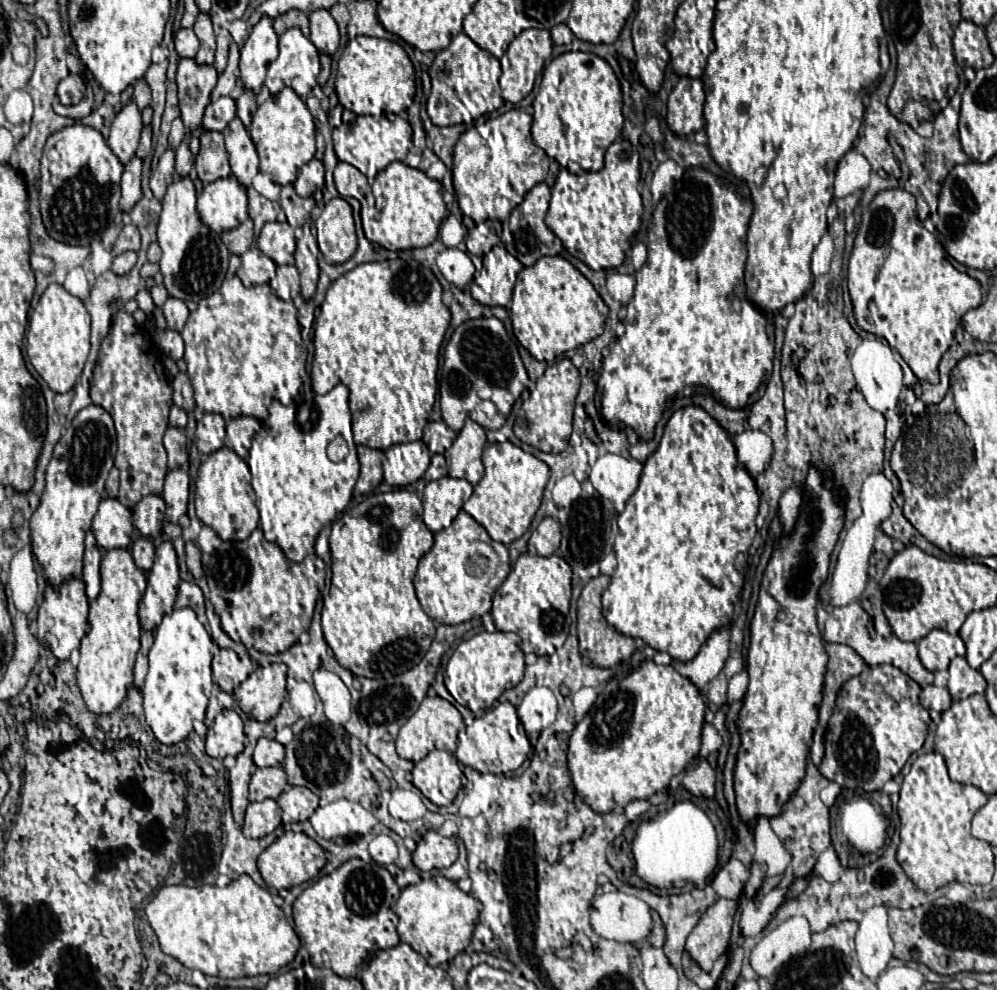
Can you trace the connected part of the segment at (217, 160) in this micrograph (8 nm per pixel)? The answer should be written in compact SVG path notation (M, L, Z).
M203 130L201 134L201 150L195 158L197 174L199 180L209 184L215 182L217 178L225 178L231 174L229 168L229 154L223 144L223 134L221 132L209 132Z

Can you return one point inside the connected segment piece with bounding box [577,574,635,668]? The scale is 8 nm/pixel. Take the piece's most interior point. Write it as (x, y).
(604, 645)

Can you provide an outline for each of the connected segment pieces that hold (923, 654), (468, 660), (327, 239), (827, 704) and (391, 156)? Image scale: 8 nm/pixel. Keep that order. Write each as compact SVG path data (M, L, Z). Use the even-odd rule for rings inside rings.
M931 630L925 638L917 642L919 658L927 670L945 670L949 662L958 656L965 656L966 647L958 634L945 630Z
M499 630L493 634L481 632L461 642L455 648L453 656L447 662L445 686L461 706L467 706L473 712L479 712L479 710L491 708L505 690L517 686L523 680L523 670L525 670L525 660L519 648L517 634L499 632Z
M343 198L329 200L314 225L319 250L329 264L343 264L355 254L357 236L353 214Z
M825 642L825 650L829 656L827 672L825 672L825 690L823 690L823 702L819 706L819 724L813 734L815 744L811 746L811 760L815 766L819 766L819 762L823 758L823 732L831 718L837 690L849 678L861 674L863 666L865 666L863 658L853 648L849 648L845 644L827 644Z
M385 114L381 120L373 116L357 116L351 124L341 124L339 128L332 131L333 144L337 158L341 162L347 162L355 166L359 172L363 172L369 180L385 170L391 162L399 160L403 162L407 158L407 152L413 147L413 130L409 122L397 114Z

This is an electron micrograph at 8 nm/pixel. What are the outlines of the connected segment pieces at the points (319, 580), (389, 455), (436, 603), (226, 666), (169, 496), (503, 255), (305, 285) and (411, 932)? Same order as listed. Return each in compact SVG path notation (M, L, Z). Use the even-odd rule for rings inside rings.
M259 528L243 542L221 542L205 566L215 612L219 616L221 612L229 612L229 616L220 618L222 629L233 641L243 643L247 649L253 647L267 654L285 652L299 640L301 632L309 628L315 602L325 587L325 575L326 565L315 553L307 555L300 563L291 562L277 544L271 544L263 538L263 532Z
M425 442L395 444L385 450L385 482L389 486L407 486L419 480L431 462L431 454Z
M452 522L449 528L435 534L433 548L419 560L413 584L423 610L437 624L461 624L473 618L481 618L491 610L496 589L491 588L489 581L499 566L494 550L501 554L501 568L509 568L507 548L501 542L497 544L491 540L479 524L473 524L467 530L455 530Z
M223 648L212 660L212 671L219 682L220 688L227 693L234 693L245 681L250 672L255 670L251 659L251 668L243 664L243 660L237 656L234 650ZM233 680L233 681L232 681Z
M173 468L165 476L165 488L163 488L163 500L167 504L167 520L177 522L179 516L187 512L189 502L189 474L183 468Z
M501 244L483 256L483 269L471 282L471 295L485 306L507 306L523 264Z
M309 224L303 226L303 236L297 240L297 250L295 250L295 266L301 274L301 294L305 300L315 294L317 278L319 278L317 258L311 254L307 246L307 236L313 236L313 230Z
M433 876L421 880L415 886L403 888L391 910L399 916L397 932L401 942L413 946L413 950L417 950L431 966L439 966L469 946L473 928L479 918L479 906L481 902L463 892L453 880L445 876Z

